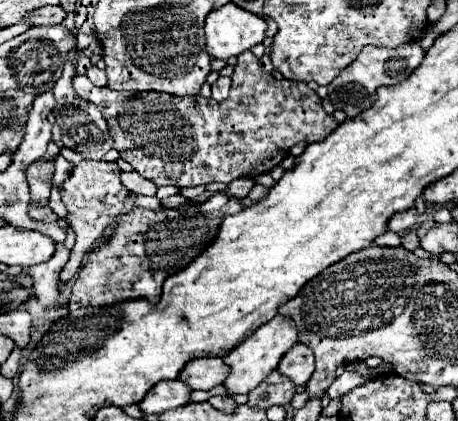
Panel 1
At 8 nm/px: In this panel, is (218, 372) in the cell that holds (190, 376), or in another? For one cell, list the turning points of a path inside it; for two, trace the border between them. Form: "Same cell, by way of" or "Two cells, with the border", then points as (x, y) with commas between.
Same cell, by way of (204, 381)

